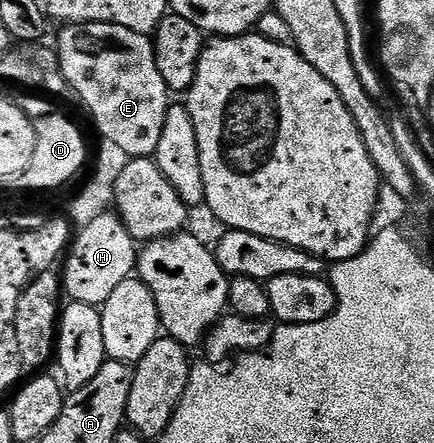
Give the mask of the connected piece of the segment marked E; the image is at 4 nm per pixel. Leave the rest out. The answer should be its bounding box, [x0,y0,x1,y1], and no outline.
[55,21,171,159]

